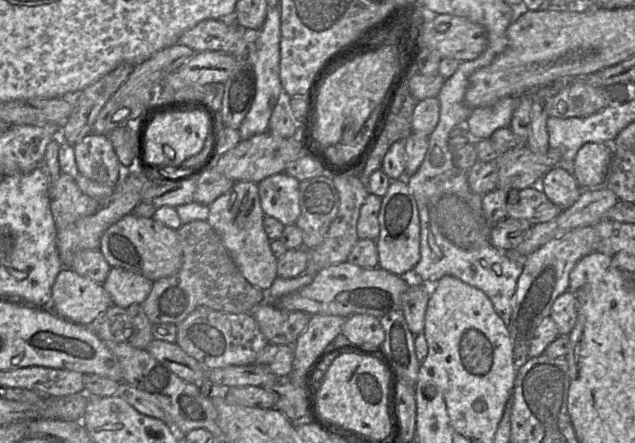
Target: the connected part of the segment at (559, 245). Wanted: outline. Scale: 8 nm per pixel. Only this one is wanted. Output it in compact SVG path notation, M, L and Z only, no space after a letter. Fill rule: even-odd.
M594 225L580 227L547 242L523 259L523 270L518 277L507 325L516 369L529 359L530 343L537 326L550 315L555 299L568 290L571 271L580 259L594 252L597 242L598 234Z

